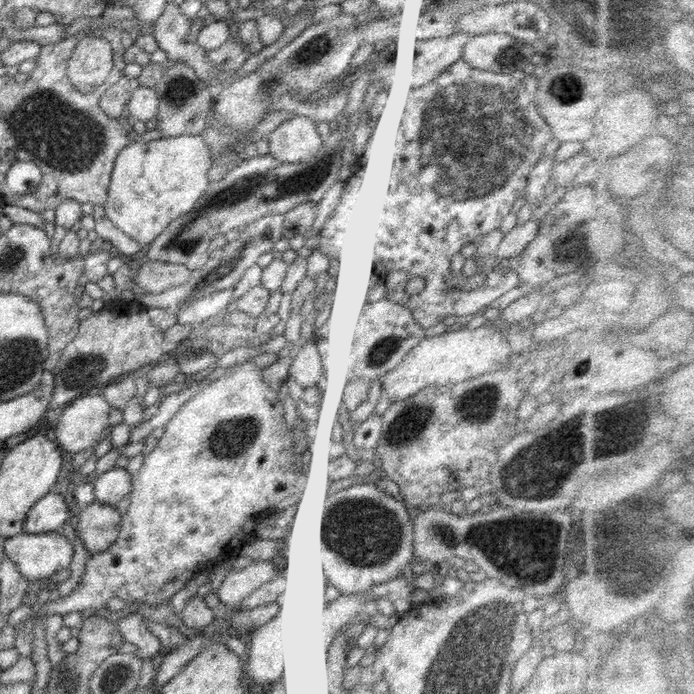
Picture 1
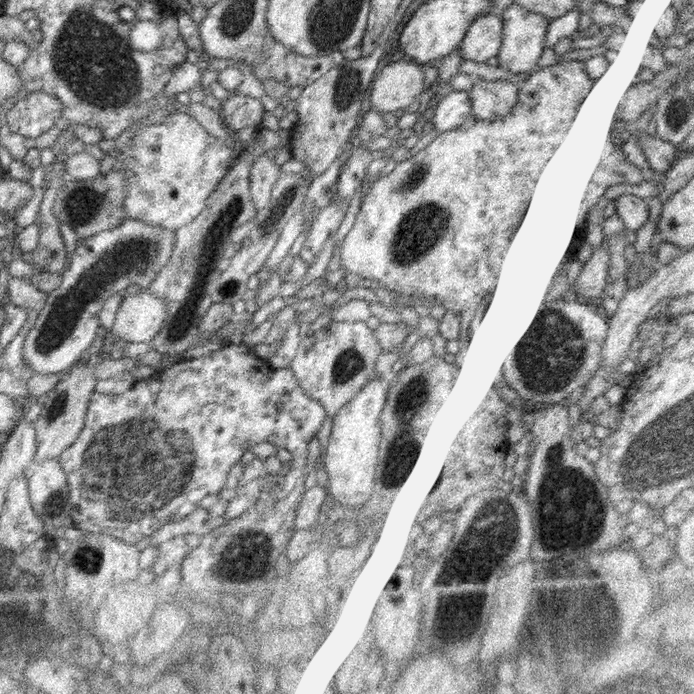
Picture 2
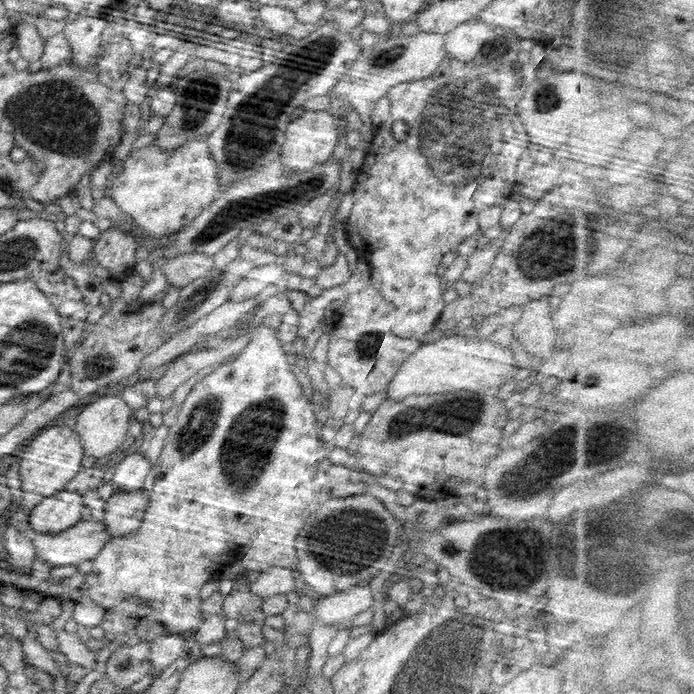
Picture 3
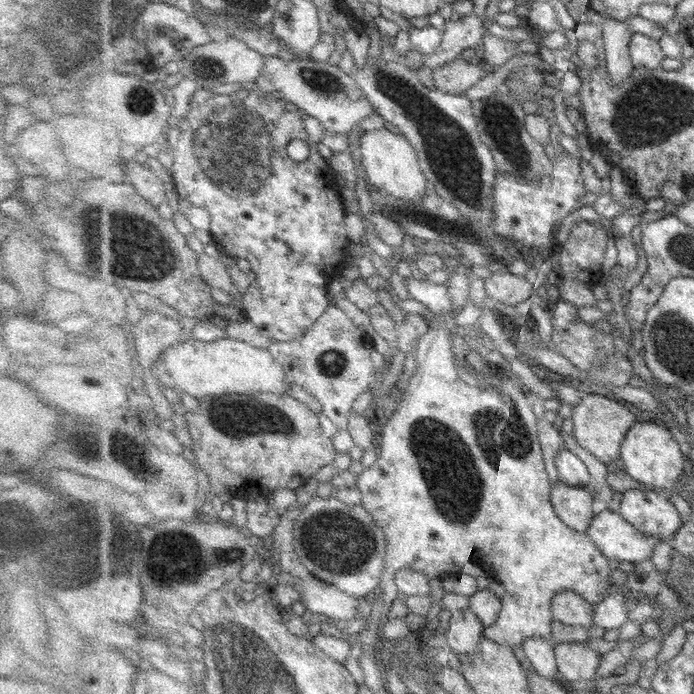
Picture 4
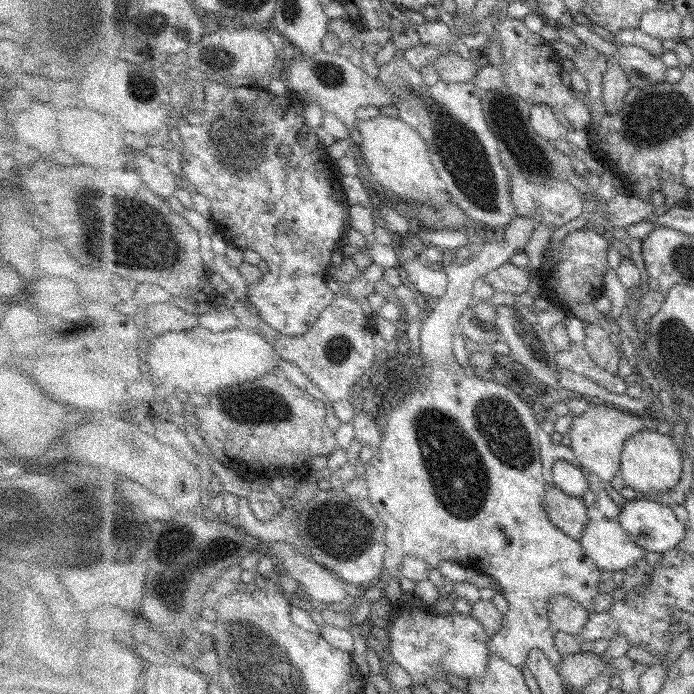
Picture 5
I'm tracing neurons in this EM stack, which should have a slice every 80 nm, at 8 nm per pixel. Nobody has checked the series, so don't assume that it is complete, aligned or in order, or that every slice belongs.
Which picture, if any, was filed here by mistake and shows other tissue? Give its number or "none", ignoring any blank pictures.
none

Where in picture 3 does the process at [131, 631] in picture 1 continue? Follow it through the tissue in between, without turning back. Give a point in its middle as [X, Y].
[164, 651]

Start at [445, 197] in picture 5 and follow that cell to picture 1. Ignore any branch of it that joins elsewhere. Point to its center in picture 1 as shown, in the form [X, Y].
[294, 141]

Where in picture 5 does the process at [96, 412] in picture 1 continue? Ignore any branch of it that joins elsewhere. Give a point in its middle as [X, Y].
[599, 438]

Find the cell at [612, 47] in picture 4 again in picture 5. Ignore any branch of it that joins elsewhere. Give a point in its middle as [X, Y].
[616, 85]

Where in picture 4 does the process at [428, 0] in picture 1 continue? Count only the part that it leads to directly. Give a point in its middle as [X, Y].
[297, 25]

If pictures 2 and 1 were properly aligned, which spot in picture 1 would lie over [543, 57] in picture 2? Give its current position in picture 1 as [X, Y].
[60, 571]

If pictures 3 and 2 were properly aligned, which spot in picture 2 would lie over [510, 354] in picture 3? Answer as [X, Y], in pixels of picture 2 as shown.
[344, 512]

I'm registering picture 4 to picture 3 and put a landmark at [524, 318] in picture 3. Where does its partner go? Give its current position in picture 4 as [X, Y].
[161, 320]

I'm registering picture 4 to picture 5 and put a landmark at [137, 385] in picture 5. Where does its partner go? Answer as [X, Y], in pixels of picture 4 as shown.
[135, 396]

